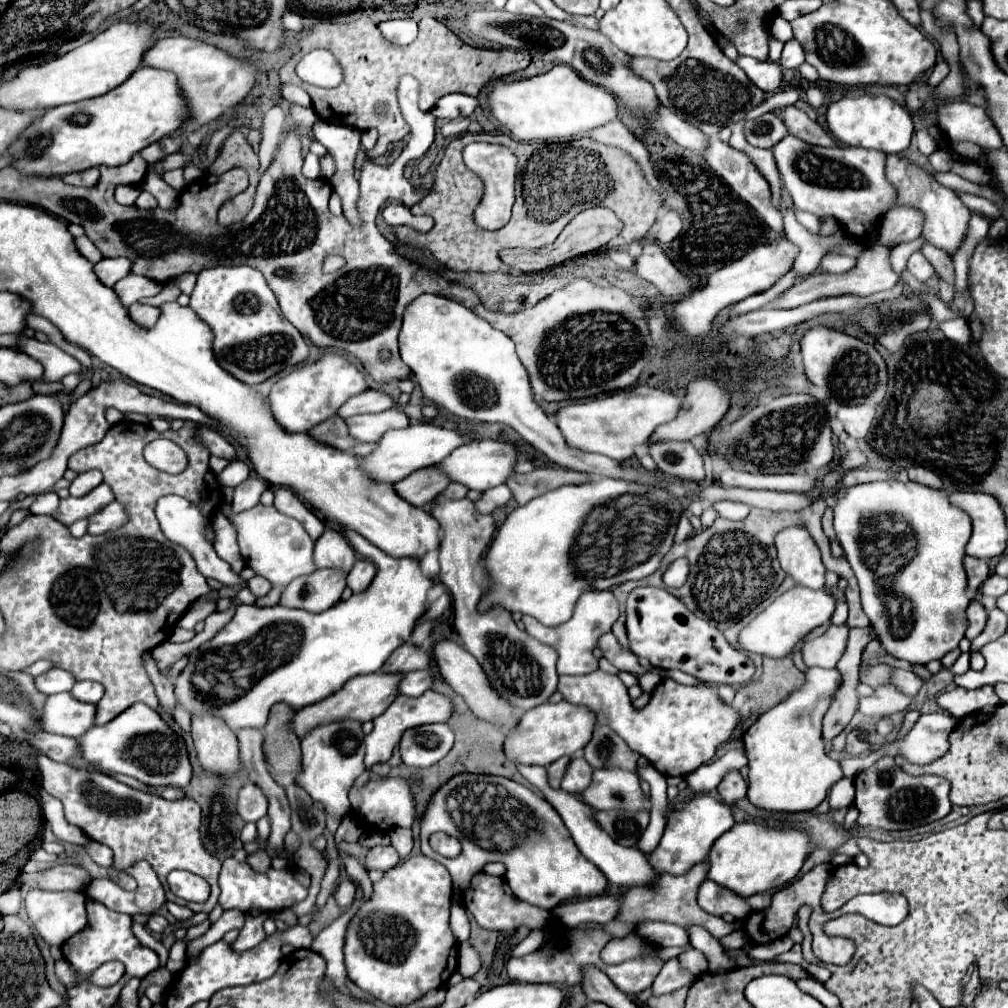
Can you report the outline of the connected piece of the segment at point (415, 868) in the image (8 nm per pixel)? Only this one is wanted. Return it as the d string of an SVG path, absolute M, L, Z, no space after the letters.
M424 855L410 857L404 863L388 869L384 877L374 883L374 895L366 901L346 931L346 971L348 979L364 993L386 1005L408 1005L432 989L442 987L458 967L458 943L450 931L450 903L452 879L448 869Z

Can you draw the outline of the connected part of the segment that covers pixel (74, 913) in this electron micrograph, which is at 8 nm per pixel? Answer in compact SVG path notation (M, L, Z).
M30 889L25 899L26 911L36 931L50 945L60 945L86 927L86 893L84 891L44 891Z

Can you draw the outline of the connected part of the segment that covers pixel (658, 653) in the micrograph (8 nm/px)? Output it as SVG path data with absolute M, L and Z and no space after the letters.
M638 587L626 603L626 631L630 651L660 669L680 669L704 683L744 685L754 675L754 663L744 649L734 649L720 629L696 617L684 603L662 587Z

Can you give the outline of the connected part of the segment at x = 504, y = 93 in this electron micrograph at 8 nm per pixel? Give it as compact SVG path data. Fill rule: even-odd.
M556 65L548 73L530 79L494 79L494 85L488 93L488 107L492 117L504 125L516 141L554 141L576 137L618 117L614 95L584 81L568 65Z

